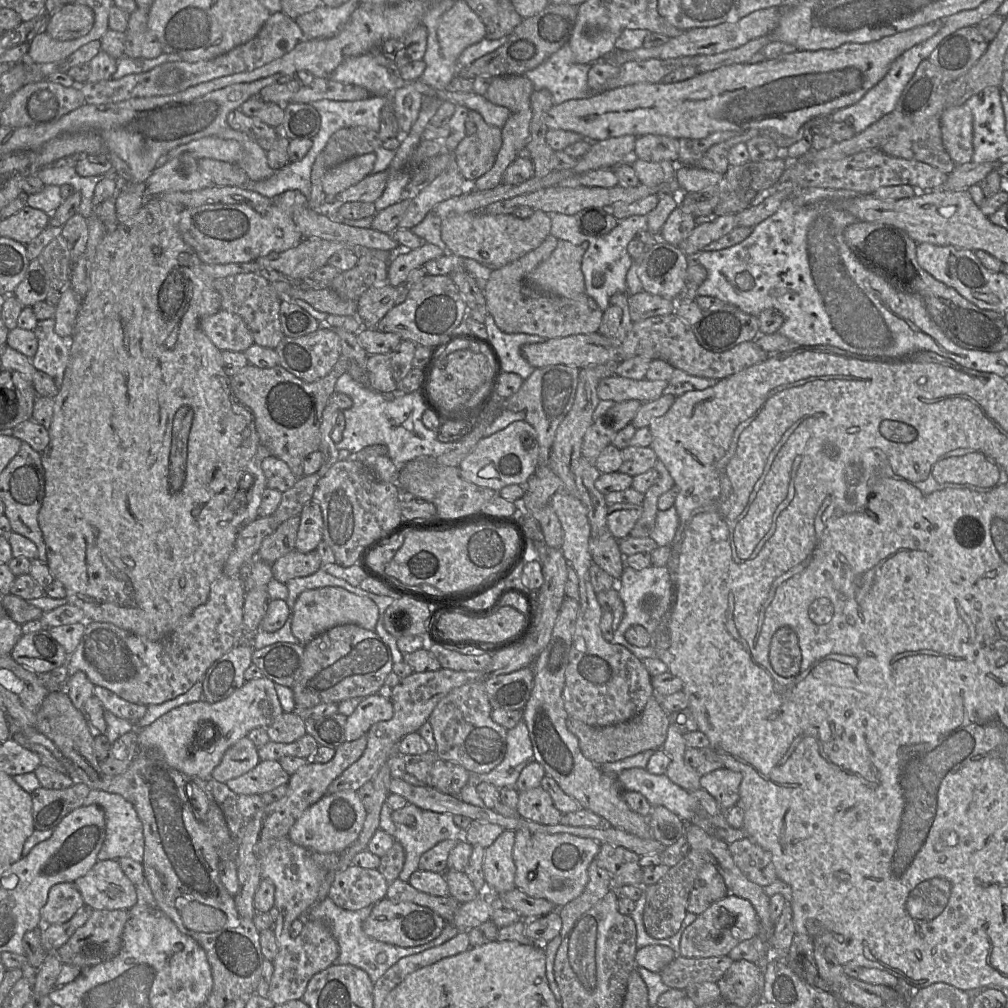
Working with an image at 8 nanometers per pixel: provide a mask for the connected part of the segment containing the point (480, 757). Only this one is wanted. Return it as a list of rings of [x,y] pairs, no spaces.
[[[469,683],[450,691],[427,721],[433,731],[437,758],[456,763],[471,775],[487,774],[497,767],[506,754],[507,730],[491,719],[492,710],[484,683]]]

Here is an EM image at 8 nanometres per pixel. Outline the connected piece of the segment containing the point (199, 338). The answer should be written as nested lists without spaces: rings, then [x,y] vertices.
[[[160,197],[149,198],[136,214],[123,222],[118,222],[112,229],[109,229],[96,248],[95,257],[91,268],[90,287],[87,295],[82,300],[80,310],[74,325],[70,339],[71,350],[68,365],[66,367],[62,386],[57,396],[54,398],[53,420],[48,428],[50,442],[42,452],[42,465],[46,473],[46,488],[43,504],[38,513],[38,523],[43,533],[46,544],[47,565],[54,579],[60,581],[66,590],[67,604],[72,604],[85,614],[85,622],[107,622],[111,623],[134,635],[150,641],[159,641],[168,636],[178,628],[200,605],[206,603],[213,583],[221,575],[225,562],[234,548],[236,537],[244,527],[243,517],[247,514],[247,493],[249,488],[241,488],[240,483],[250,461],[256,455],[260,445],[260,438],[257,433],[252,412],[242,405],[234,396],[231,388],[231,377],[229,377],[222,361],[222,351],[220,351],[210,338],[200,328],[202,318],[214,315],[221,309],[221,295],[215,289],[213,281],[202,269],[203,263],[200,261],[194,249],[188,245],[181,237],[179,231],[180,213],[184,207],[165,201]]]

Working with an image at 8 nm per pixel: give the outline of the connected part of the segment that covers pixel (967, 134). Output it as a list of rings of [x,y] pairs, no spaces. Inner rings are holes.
[[[963,104],[944,109],[941,120],[942,143],[955,165],[971,162],[973,156],[973,116]]]

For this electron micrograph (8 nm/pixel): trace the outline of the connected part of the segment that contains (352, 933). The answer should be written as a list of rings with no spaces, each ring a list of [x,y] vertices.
[[[325,898],[312,906],[307,913],[301,917],[306,919],[316,919],[324,923],[331,931],[333,937],[339,945],[339,955],[334,964],[350,964],[364,970],[372,983],[375,983],[394,963],[405,956],[413,955],[429,948],[438,946],[454,936],[460,931],[451,923],[446,923],[440,935],[435,939],[414,947],[399,947],[368,937],[362,929],[363,921],[370,915],[372,906],[366,906],[356,911],[345,910],[338,907],[330,898]]]

